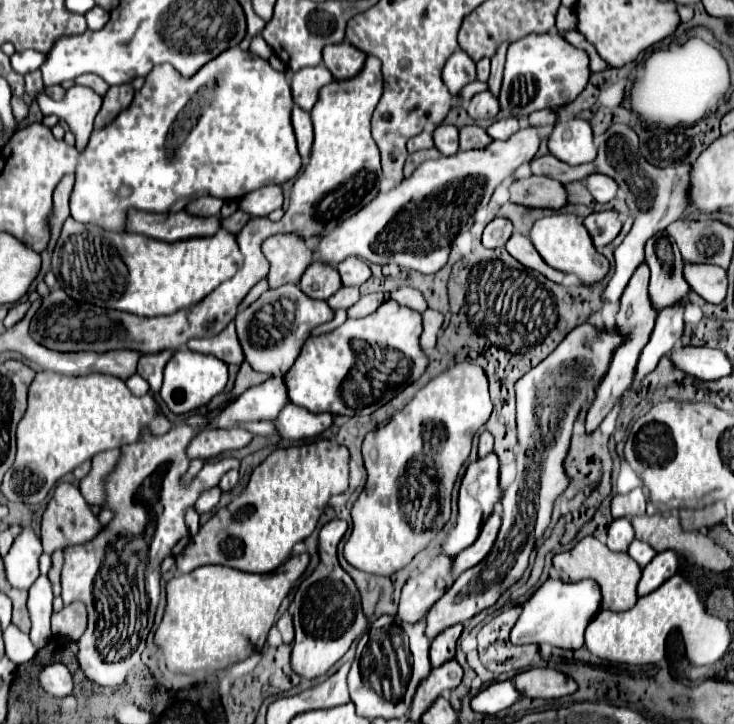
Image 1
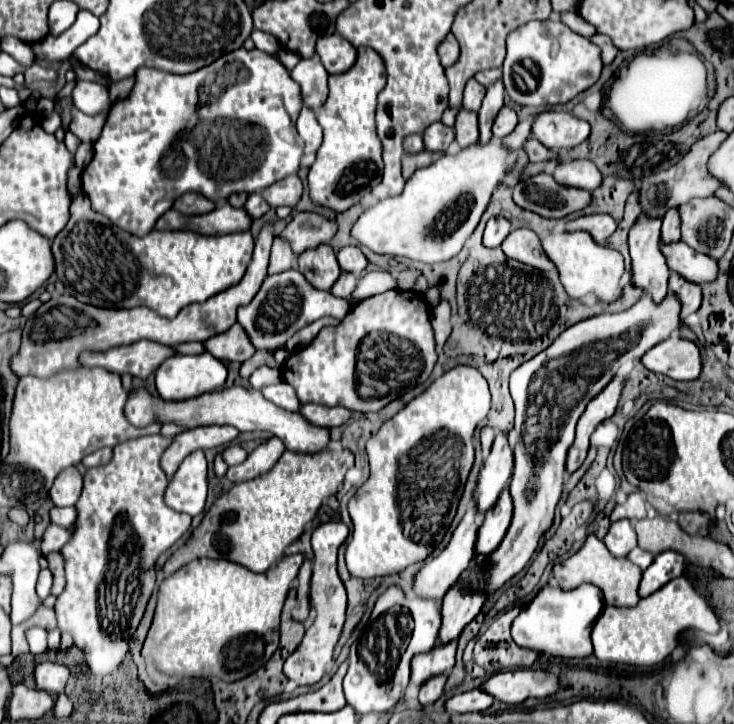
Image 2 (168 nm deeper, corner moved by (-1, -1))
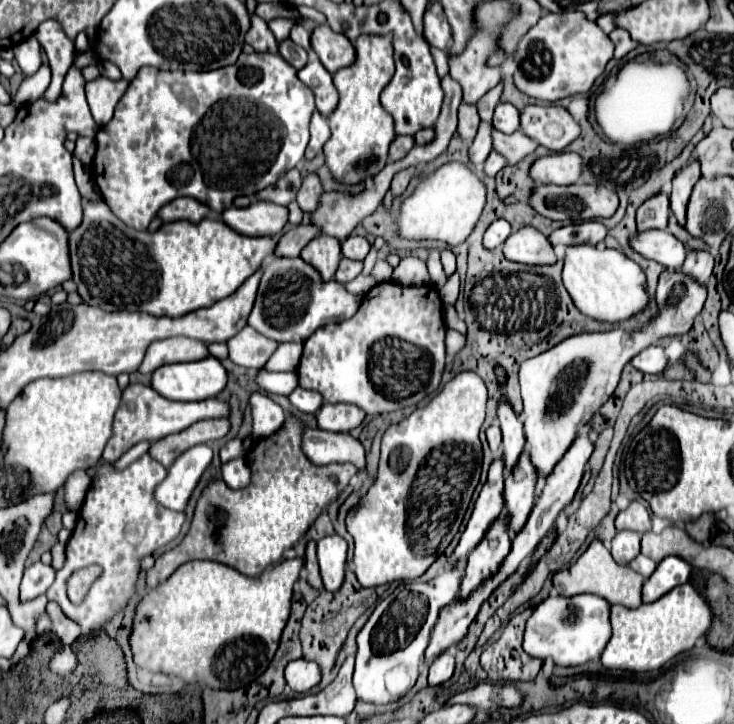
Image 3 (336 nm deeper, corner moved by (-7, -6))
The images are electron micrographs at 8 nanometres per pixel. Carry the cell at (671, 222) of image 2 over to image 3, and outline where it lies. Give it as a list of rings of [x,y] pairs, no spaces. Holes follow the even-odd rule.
[[[696,159],[688,161],[672,179],[670,207],[682,227],[684,227],[684,219],[686,219],[686,205],[690,199],[690,191],[698,179],[700,179],[700,161],[696,161]]]

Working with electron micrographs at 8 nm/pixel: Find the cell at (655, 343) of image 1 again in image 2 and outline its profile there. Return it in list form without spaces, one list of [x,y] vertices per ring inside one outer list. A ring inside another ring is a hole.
[[[672,274],[668,292],[674,292],[674,296],[678,296],[678,302],[682,304],[682,326],[684,326],[684,320],[700,308],[702,290],[698,284],[690,284],[688,280],[682,280],[682,276]]]

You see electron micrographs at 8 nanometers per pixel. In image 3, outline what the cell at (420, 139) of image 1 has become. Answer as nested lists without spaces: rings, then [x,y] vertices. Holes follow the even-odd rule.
[[[396,135],[396,139],[392,141],[392,145],[388,149],[388,157],[394,161],[402,159],[412,147],[414,147],[414,139],[410,135]]]

